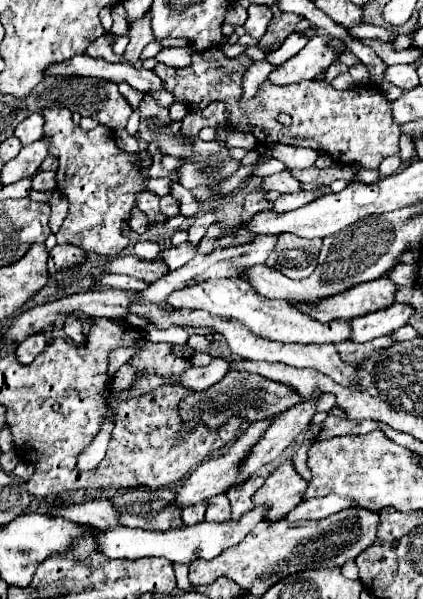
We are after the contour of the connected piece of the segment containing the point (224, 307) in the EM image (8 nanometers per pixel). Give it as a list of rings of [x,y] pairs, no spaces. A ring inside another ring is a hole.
[[[218,278],[218,280],[206,280],[202,284],[176,290],[166,298],[166,304],[170,308],[202,308],[206,312],[218,314],[218,316],[232,316],[234,320],[240,320],[256,332],[258,336],[276,340],[276,342],[298,342],[298,344],[322,344],[322,342],[340,342],[348,340],[348,322],[344,320],[332,320],[326,324],[320,324],[312,320],[310,316],[304,316],[300,310],[296,310],[292,304],[284,300],[268,300],[256,290],[244,282],[242,278]]]

